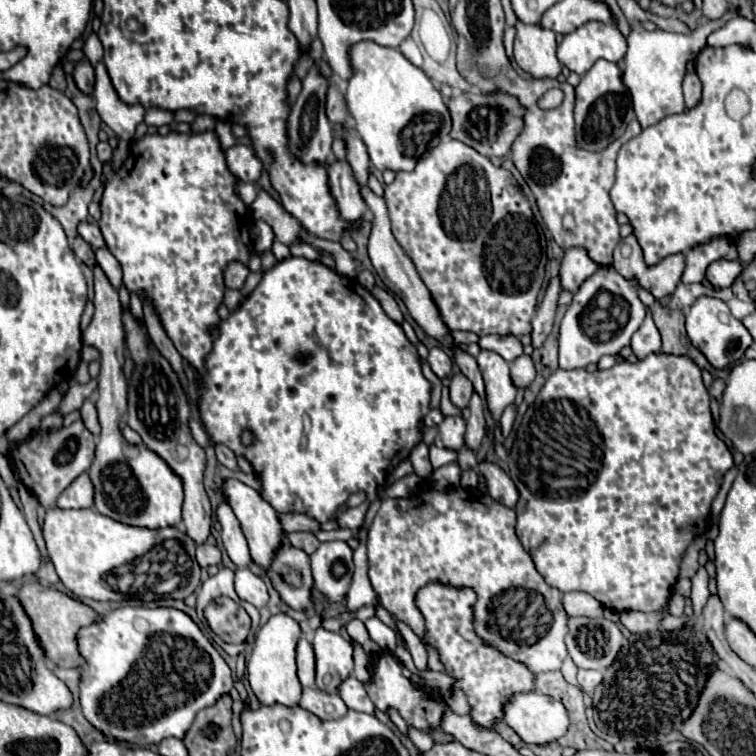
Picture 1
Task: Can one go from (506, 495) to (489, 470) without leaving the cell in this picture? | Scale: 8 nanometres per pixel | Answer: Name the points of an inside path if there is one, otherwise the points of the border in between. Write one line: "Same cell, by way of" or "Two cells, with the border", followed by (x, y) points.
Same cell, by way of (504, 482)

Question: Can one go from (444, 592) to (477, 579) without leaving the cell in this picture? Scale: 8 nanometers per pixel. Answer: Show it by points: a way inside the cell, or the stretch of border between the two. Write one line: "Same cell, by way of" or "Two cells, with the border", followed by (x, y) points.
Two cells, with the border (417, 593), (420, 587), (423, 587), (430, 581), (441, 581), (455, 586), (472, 587), (477, 593), (475, 610)

